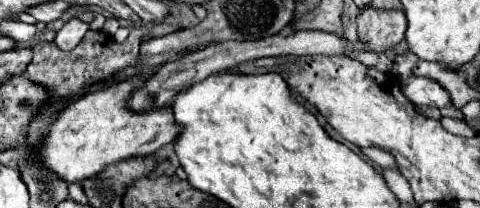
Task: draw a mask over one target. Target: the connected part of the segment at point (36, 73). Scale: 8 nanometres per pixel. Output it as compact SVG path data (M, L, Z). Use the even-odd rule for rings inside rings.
M152 23L152 25L138 25L130 29L130 35L124 43L116 43L108 33L102 31L88 31L84 35L84 39L72 49L72 51L62 51L54 41L50 43L36 43L32 47L32 63L28 65L26 73L30 75L30 79L34 79L36 83L54 89L54 101L64 101L66 97L74 97L76 91L80 91L80 87L84 83L98 83L104 81L108 77L112 77L114 73L122 71L124 67L136 65L138 59L138 47L142 43L142 39L146 35L150 37L162 37L168 33L178 31L178 25L168 25L168 23Z

